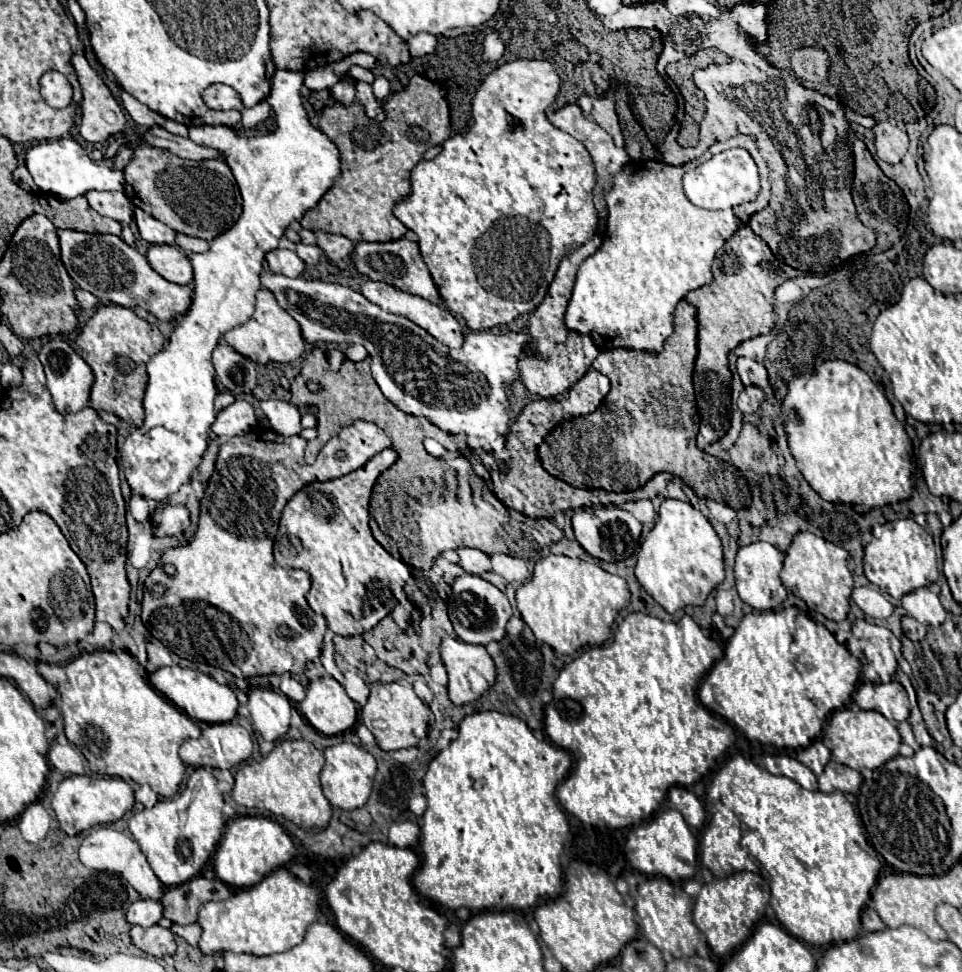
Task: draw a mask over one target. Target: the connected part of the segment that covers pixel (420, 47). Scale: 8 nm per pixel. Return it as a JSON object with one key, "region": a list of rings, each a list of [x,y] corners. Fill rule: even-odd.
{"region":[[[422,32],[422,34],[412,36],[412,38],[408,40],[408,44],[410,44],[410,54],[416,58],[416,56],[432,54],[432,52],[436,50],[436,46],[438,46],[438,40],[436,40],[436,36]]]}

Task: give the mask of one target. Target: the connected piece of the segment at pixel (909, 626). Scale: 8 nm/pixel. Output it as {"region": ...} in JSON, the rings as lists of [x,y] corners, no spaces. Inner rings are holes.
{"region":[[[908,616],[902,618],[902,630],[904,630],[904,634],[906,634],[912,642],[924,640],[924,636],[926,636],[926,628],[924,628],[918,620],[908,618]]]}

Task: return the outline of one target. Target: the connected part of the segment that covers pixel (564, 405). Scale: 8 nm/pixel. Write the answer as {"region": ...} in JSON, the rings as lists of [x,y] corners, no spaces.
{"region":[[[590,368],[586,372],[586,376],[572,386],[572,398],[564,398],[564,400],[538,398],[534,402],[528,402],[522,408],[522,412],[518,414],[516,421],[510,427],[509,434],[506,436],[505,448],[508,450],[508,460],[502,460],[500,454],[494,460],[496,472],[498,472],[498,474],[492,474],[494,494],[498,496],[498,500],[504,506],[508,506],[512,510],[518,510],[518,512],[522,512],[522,514],[526,514],[530,518],[552,518],[554,514],[560,514],[560,512],[566,512],[566,510],[576,510],[576,508],[586,508],[586,506],[598,506],[598,504],[622,506],[624,502],[630,502],[630,500],[654,498],[656,494],[666,490],[666,484],[670,482],[670,474],[656,474],[650,480],[650,486],[644,486],[646,490],[640,488],[638,492],[616,494],[616,492],[606,492],[606,490],[580,490],[580,488],[574,488],[574,486],[550,476],[542,468],[542,464],[540,464],[540,460],[536,456],[536,448],[539,448],[544,442],[547,433],[544,430],[554,428],[562,420],[594,412],[608,392],[610,392],[610,380],[604,374]]]}

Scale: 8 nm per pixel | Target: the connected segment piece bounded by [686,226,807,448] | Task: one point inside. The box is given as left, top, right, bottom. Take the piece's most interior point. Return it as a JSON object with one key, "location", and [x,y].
{"location":[738,306]}

